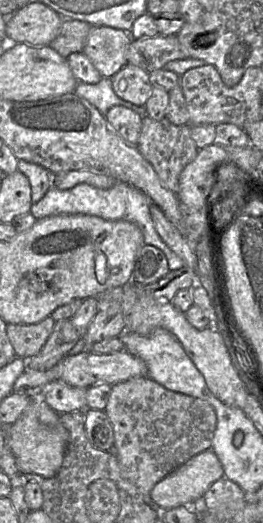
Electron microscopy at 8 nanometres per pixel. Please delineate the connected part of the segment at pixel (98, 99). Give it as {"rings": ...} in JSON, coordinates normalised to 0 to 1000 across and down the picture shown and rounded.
{"rings":[[[388,147],[361,161],[297,157],[281,180],[327,189],[361,203],[392,220],[430,203],[471,203],[525,216],[532,222],[555,222],[551,201],[525,203],[449,185],[426,166],[418,147]]]}

